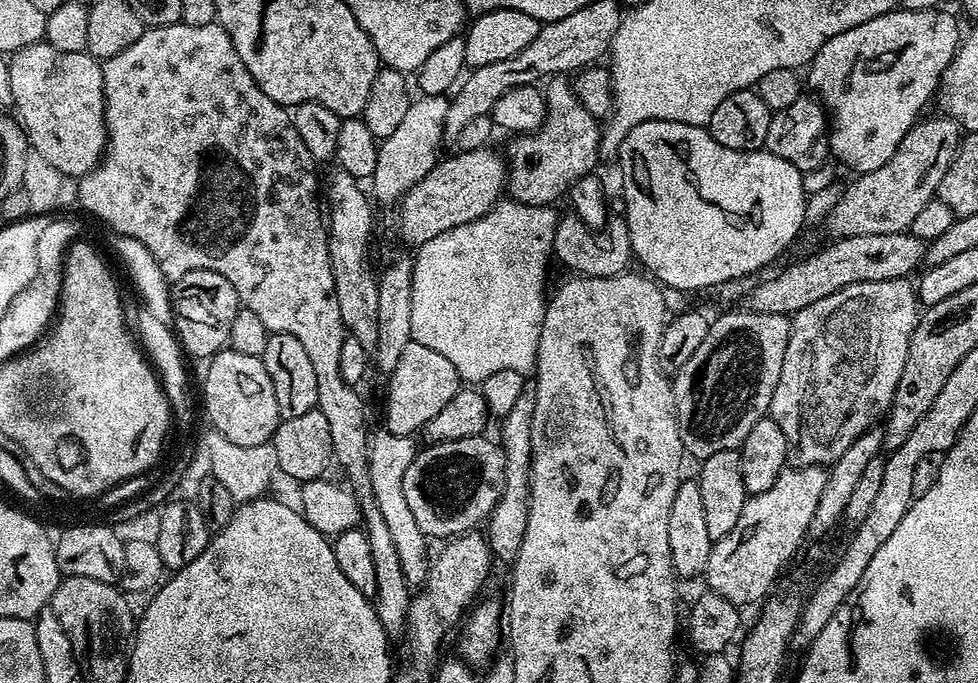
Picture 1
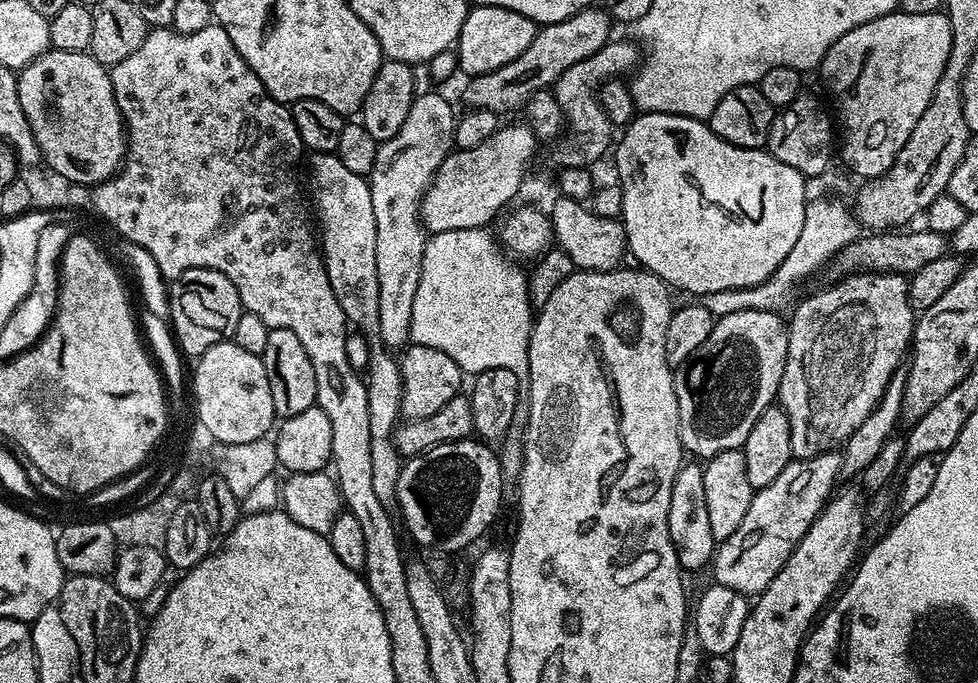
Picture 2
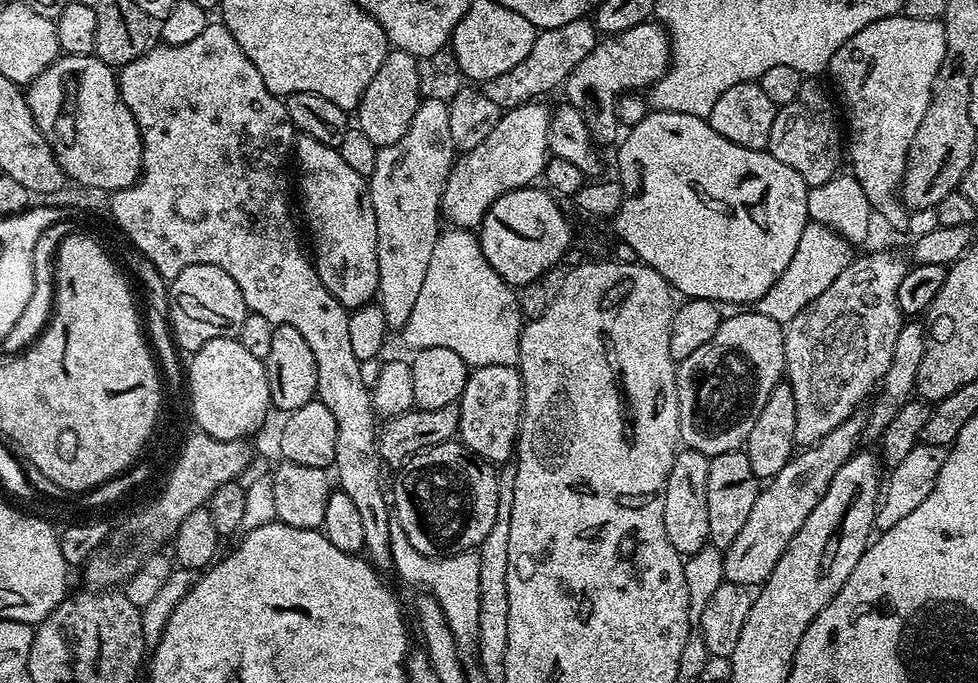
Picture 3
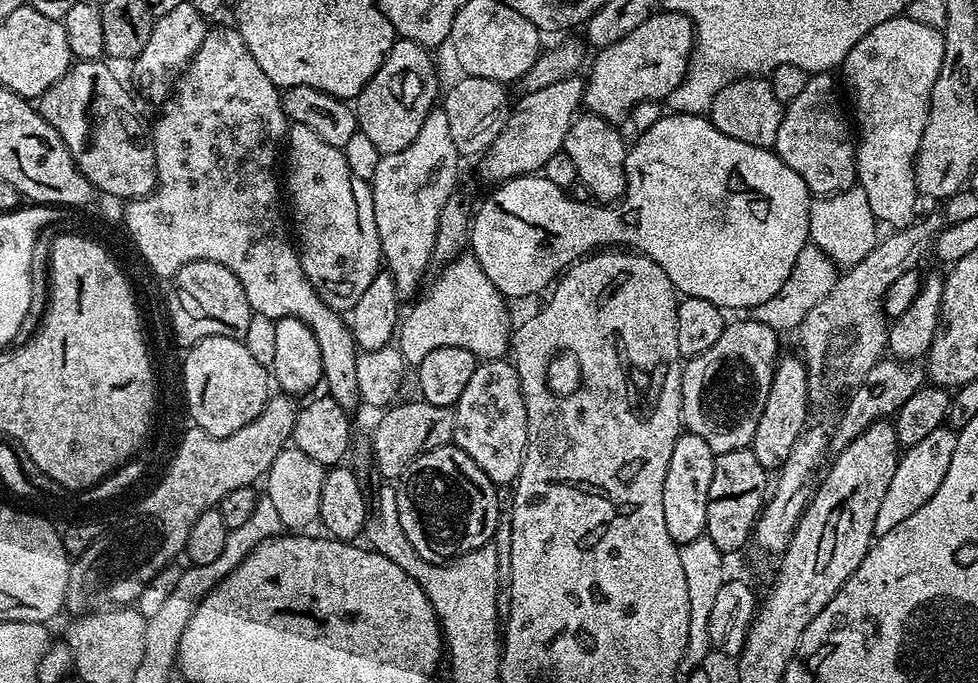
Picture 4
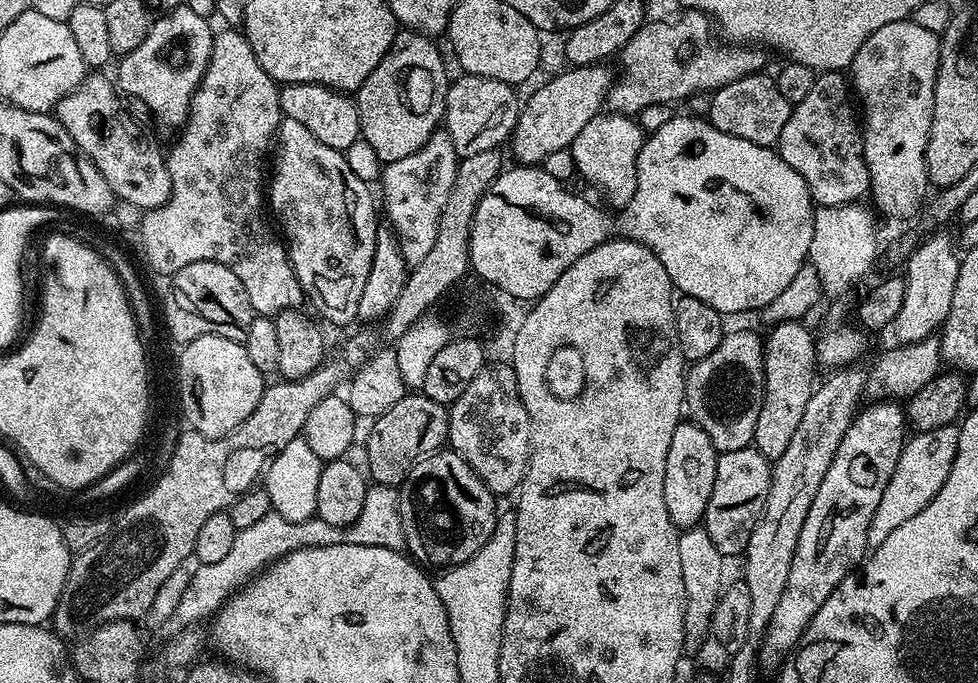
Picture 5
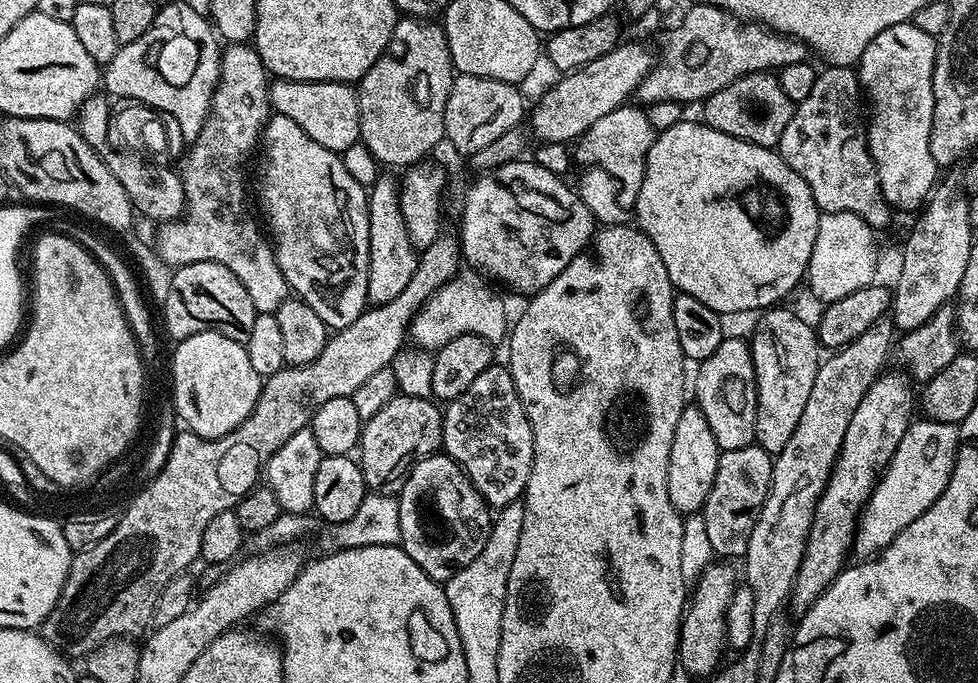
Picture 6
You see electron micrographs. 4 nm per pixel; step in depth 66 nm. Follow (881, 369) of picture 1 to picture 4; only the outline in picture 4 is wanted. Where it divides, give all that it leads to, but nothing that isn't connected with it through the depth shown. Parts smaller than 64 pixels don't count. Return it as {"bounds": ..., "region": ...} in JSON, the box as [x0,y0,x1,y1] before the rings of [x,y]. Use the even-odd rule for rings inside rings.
{"bounds":[798,210,946,400],"region":[[[936,210],[936,212],[928,212],[921,215],[916,221],[914,221],[910,226],[905,228],[897,228],[895,230],[889,231],[886,235],[879,241],[879,243],[874,247],[860,262],[856,265],[849,267],[847,271],[843,273],[837,279],[836,284],[830,290],[828,294],[808,314],[805,316],[805,320],[802,321],[798,329],[798,335],[800,335],[800,349],[798,349],[798,355],[804,366],[804,379],[808,382],[809,393],[814,394],[820,400],[824,400],[827,396],[840,396],[843,397],[845,394],[851,393],[852,389],[859,386],[861,382],[866,378],[866,374],[870,374],[870,370],[874,370],[874,366],[880,359],[885,355],[888,346],[888,325],[890,323],[889,317],[884,315],[884,295],[886,290],[890,286],[890,282],[894,282],[894,278],[898,278],[898,274],[906,274],[907,272],[913,271],[917,267],[916,263],[923,258],[924,255],[929,255],[930,249],[933,247],[936,235],[946,227],[946,221],[944,219],[943,211]]]}

